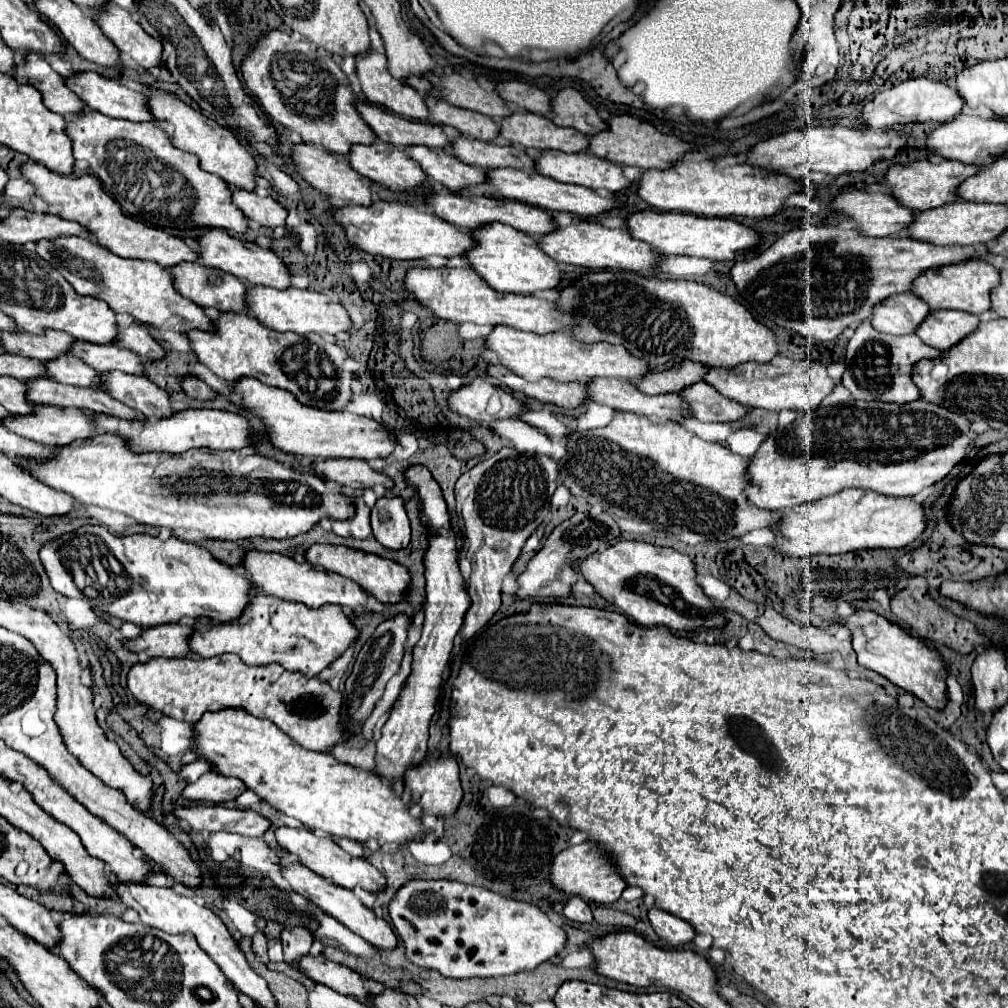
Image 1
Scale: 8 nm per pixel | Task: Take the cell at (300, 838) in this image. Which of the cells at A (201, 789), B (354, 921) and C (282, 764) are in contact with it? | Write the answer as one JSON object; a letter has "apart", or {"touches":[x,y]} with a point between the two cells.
{"A":"apart","B":{"touches":[326,879]},"C":{"touches":[321,832]}}

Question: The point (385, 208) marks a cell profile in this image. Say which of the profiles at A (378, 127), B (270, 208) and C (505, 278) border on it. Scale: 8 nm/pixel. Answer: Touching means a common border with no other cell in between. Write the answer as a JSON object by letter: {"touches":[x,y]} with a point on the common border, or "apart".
{"A":"apart","B":"apart","C":{"touches":[474,246]}}

